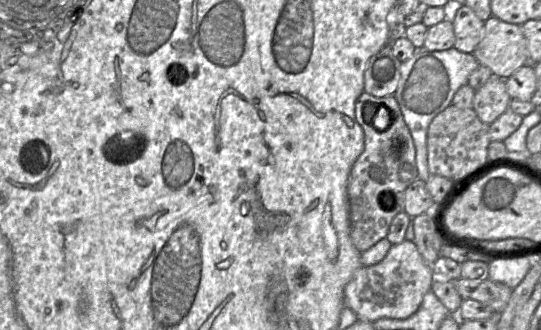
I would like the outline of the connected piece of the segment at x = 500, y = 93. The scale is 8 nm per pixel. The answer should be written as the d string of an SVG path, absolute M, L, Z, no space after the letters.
M493 74L484 86L475 91L473 109L483 123L490 125L509 109L511 100L506 79Z

